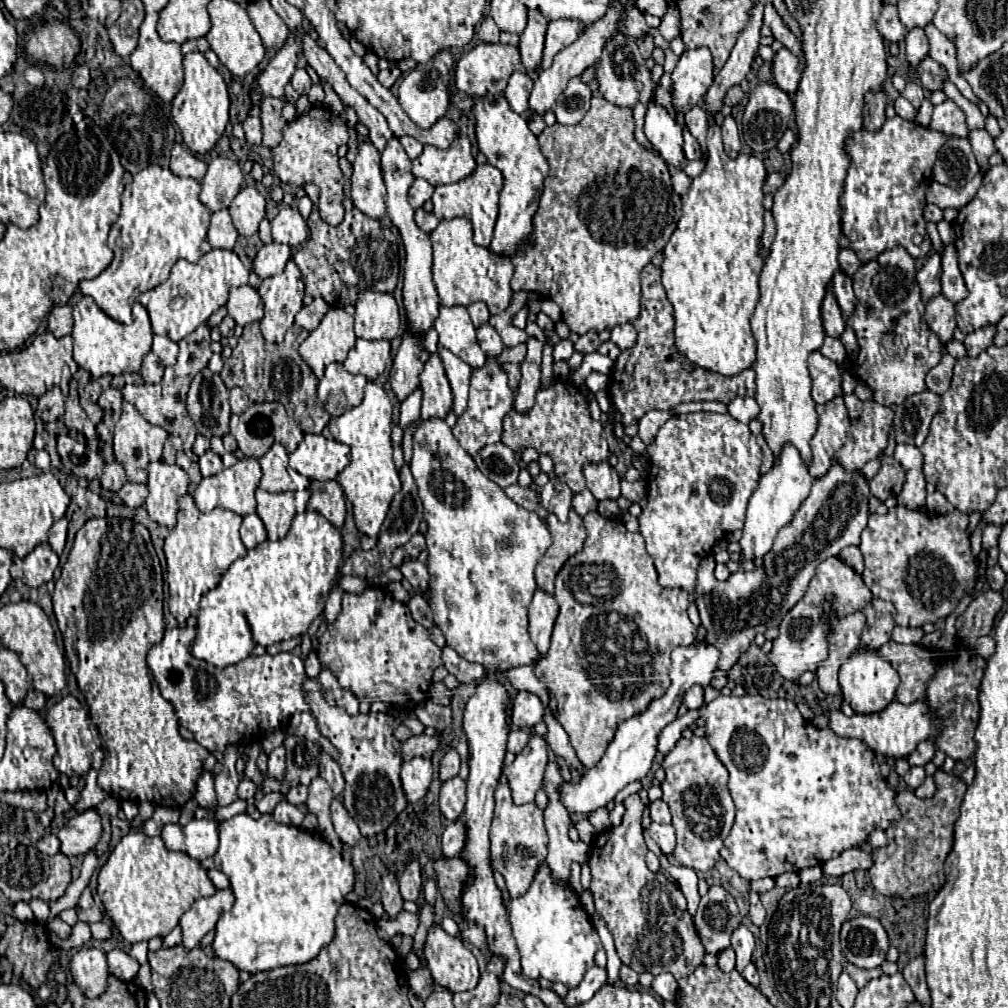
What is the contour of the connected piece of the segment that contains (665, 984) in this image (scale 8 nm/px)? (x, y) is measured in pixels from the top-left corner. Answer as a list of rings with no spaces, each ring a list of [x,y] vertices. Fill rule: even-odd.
[[[660,973],[654,978],[652,983],[654,993],[658,993],[662,999],[670,999],[674,1001],[678,997],[678,989],[676,989],[676,979],[670,973]]]

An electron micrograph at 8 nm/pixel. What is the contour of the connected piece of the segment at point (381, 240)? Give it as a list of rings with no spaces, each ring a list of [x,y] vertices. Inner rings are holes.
[[[342,159],[342,171],[344,171],[344,207],[346,215],[344,221],[336,227],[326,225],[318,213],[318,187],[314,183],[306,183],[304,191],[306,195],[314,201],[312,215],[308,217],[308,227],[310,227],[310,237],[304,247],[300,247],[294,257],[296,265],[302,273],[302,279],[306,283],[306,295],[304,303],[308,305],[314,297],[322,297],[330,307],[344,307],[344,305],[354,305],[356,297],[360,291],[372,289],[372,291],[388,291],[392,293],[396,283],[398,283],[398,259],[394,261],[388,257],[388,249],[394,241],[394,251],[396,251],[396,237],[388,227],[382,227],[378,219],[366,217],[362,211],[358,211],[358,241],[352,233],[352,223],[356,215],[356,207],[350,201],[350,175],[352,175],[352,165]],[[356,247],[358,247],[358,259],[360,259],[360,271],[356,263]]]

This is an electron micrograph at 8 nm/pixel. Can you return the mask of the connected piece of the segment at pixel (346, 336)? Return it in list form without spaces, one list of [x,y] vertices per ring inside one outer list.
[[[332,309],[300,345],[300,355],[310,365],[314,375],[322,379],[324,367],[334,361],[342,363],[354,343],[354,317],[344,309]]]

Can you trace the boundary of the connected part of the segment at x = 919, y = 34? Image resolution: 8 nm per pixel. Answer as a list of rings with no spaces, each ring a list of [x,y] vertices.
[[[910,29],[906,35],[906,59],[910,63],[912,75],[916,77],[916,63],[928,55],[930,43],[924,29]]]

